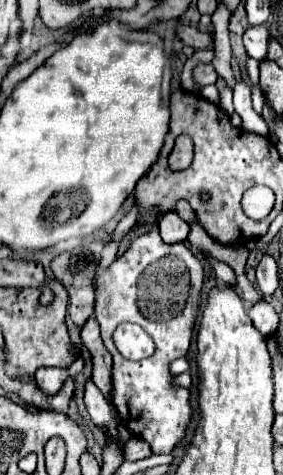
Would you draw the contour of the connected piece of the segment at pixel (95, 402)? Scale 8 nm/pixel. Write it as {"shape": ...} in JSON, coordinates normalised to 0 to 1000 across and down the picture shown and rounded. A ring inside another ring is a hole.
{"shape":[[[307,798],[300,802],[300,832],[293,832],[293,844],[300,844],[300,857],[322,874],[322,886],[336,895],[385,895],[399,920],[413,916],[413,895],[392,895],[392,857],[385,848],[371,844],[371,836],[357,832],[357,823],[343,819],[343,811],[329,806],[329,798]]]}

